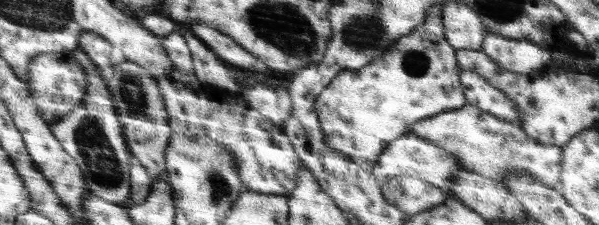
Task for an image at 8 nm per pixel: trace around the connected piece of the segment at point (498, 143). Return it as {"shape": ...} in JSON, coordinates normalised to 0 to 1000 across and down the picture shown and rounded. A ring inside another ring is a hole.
{"shape":[[[778,458],[761,489],[703,529],[686,556],[683,591],[699,600],[718,636],[755,676],[775,742],[791,769],[838,809],[856,760],[880,760],[915,836],[933,836],[938,658],[915,636],[898,636],[875,591],[868,542],[850,542],[818,511],[798,471]]]}

